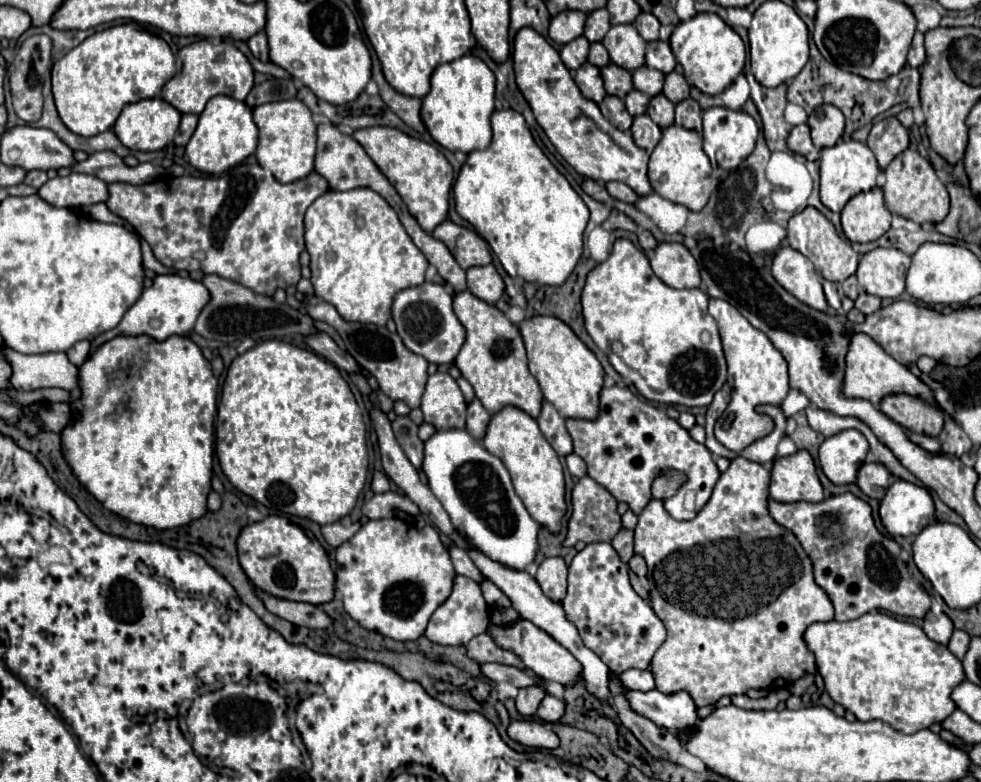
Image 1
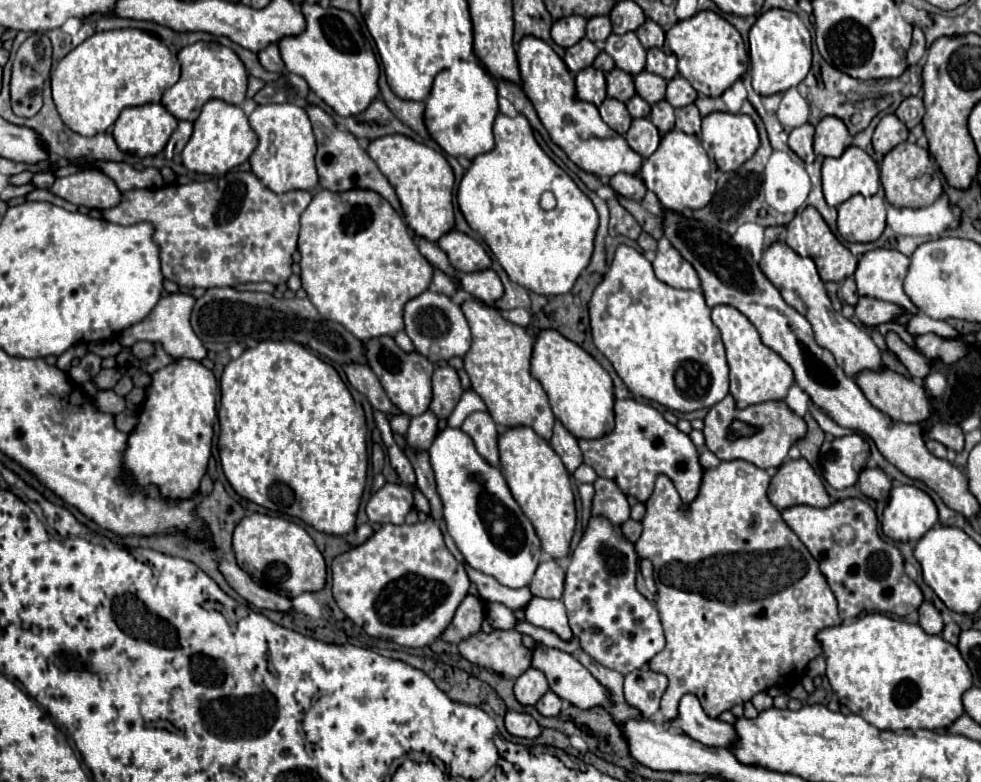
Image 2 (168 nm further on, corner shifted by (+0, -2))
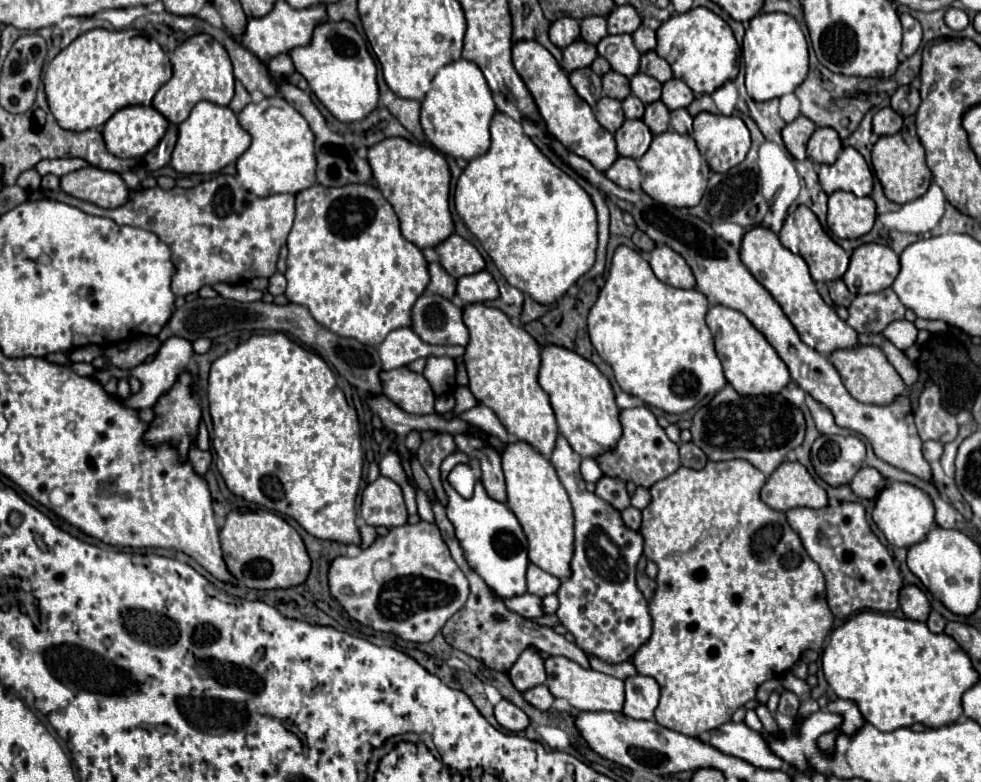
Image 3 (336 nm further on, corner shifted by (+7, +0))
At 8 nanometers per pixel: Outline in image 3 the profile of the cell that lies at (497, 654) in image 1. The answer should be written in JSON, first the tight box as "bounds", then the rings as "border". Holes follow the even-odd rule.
{"bounds":[431,496,591,672],"border":[[[435,496],[431,500],[431,508],[433,508],[433,514],[435,514],[435,524],[439,526],[441,530],[441,536],[453,556],[453,560],[457,562],[457,566],[465,572],[467,580],[469,580],[469,586],[471,586],[471,594],[465,602],[465,606],[453,614],[453,618],[447,620],[447,624],[443,626],[443,636],[447,640],[449,646],[481,660],[487,668],[491,670],[499,670],[499,672],[507,672],[515,662],[517,662],[517,656],[521,656],[521,652],[527,648],[527,646],[535,646],[539,650],[543,650],[545,654],[549,656],[565,656],[577,664],[581,664],[583,668],[591,668],[589,666],[589,658],[587,654],[577,648],[573,642],[567,642],[563,636],[555,634],[553,628],[549,626],[539,626],[535,622],[529,622],[525,620],[523,616],[519,614],[513,614],[509,612],[491,592],[491,588],[481,580],[481,576],[477,572],[473,572],[469,566],[467,566],[467,560],[463,558],[463,550],[455,538],[455,530],[453,530],[453,524],[447,520],[447,514],[445,514],[445,506],[439,502],[439,498]],[[495,614],[501,614],[503,616],[503,622],[497,622],[495,620]]]}

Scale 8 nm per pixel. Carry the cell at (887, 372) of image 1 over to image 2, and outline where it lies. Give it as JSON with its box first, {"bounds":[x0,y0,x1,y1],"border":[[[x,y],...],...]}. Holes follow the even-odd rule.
{"bounds":[760,242,882,378],"border":[[[774,242],[762,252],[760,268],[762,268],[764,276],[780,290],[786,304],[790,304],[796,312],[804,314],[804,318],[810,322],[810,326],[814,330],[816,344],[830,350],[834,354],[838,366],[848,376],[854,378],[856,370],[880,370],[882,360],[880,360],[880,350],[876,348],[874,340],[870,338],[870,334],[866,330],[858,328],[852,320],[844,318],[840,312],[836,312],[832,308],[832,302],[824,288],[824,282],[820,280],[820,276],[816,272],[816,264],[810,258],[802,258],[784,242]]]}

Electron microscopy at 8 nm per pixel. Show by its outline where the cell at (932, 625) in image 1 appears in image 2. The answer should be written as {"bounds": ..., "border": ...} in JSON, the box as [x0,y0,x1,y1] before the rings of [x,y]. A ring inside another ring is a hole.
{"bounds":[918,602,944,634],"border":[[[922,602],[922,606],[920,606],[920,610],[918,610],[918,614],[920,614],[920,620],[918,620],[918,624],[928,632],[928,634],[940,634],[940,630],[944,628],[944,622],[942,622],[942,616],[940,616],[940,612],[934,608],[934,604],[932,602]]]}

